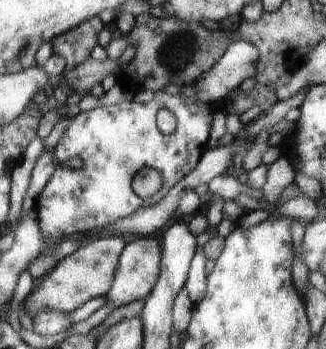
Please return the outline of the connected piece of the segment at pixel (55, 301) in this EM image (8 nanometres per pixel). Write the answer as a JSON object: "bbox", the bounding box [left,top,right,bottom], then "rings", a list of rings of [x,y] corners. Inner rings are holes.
{"bbox":[24,237,128,314],"rings":[[[105,237],[91,241],[87,246],[61,262],[45,278],[43,284],[31,292],[24,300],[27,310],[37,314],[43,308],[50,306],[69,313],[81,308],[81,306],[85,306],[93,298],[109,296],[121,264],[121,255],[127,247],[128,242],[123,237]]]}

